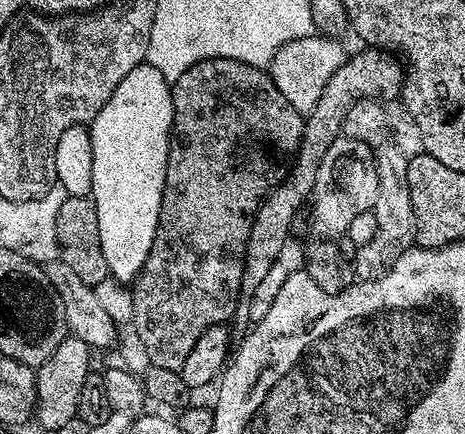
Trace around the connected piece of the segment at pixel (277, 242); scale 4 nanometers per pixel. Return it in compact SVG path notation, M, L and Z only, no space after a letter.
M361 49L357 56L350 58L339 69L335 69L333 76L327 81L323 89L323 97L315 105L313 111L304 116L305 128L301 138L301 147L297 156L293 158L293 165L289 175L266 195L261 207L255 213L255 221L251 225L251 233L247 237L245 250L245 264L243 265L243 281L241 282L241 296L237 298L238 320L249 319L251 297L255 297L255 289L263 281L263 276L271 270L271 265L279 261L286 254L285 246L293 233L292 221L300 207L310 202L315 189L315 173L319 173L319 165L323 165L323 153L331 149L336 139L342 138L345 111L357 99L371 98L381 101L396 100L401 94L405 82L406 72L396 63L392 54L380 49Z

